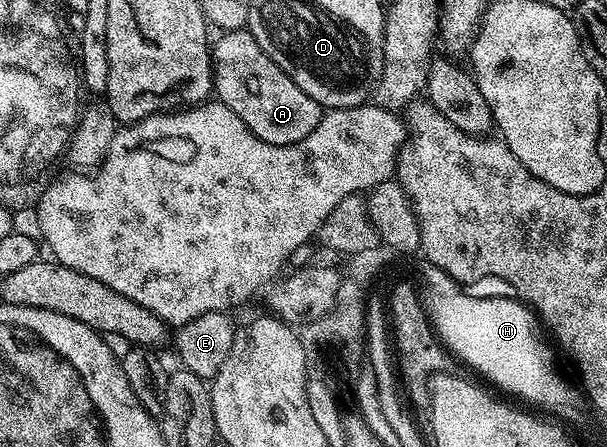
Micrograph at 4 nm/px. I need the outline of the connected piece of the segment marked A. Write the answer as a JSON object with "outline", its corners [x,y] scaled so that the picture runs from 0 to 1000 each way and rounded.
{"outline":[[[410,65],[376,67],[361,74],[357,83],[359,96],[354,92],[349,103],[353,201],[357,226],[367,228],[376,242],[382,242],[382,251],[389,251],[389,260],[395,260],[395,268],[402,268],[407,286],[422,306],[442,322],[473,327],[501,313],[501,304],[507,304],[507,295],[514,295],[514,286],[521,286],[521,277],[530,264],[532,239],[526,237],[521,224],[514,224],[514,215],[507,215],[507,206],[496,201],[451,141],[448,125],[442,125],[442,116],[435,116],[435,107],[428,107],[428,98],[422,98],[422,89],[412,76]]]}

